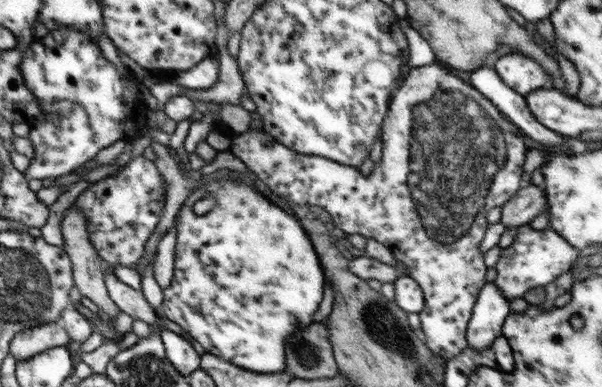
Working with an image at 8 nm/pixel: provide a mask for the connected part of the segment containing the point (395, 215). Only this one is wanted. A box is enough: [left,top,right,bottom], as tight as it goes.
[229,62,529,359]

